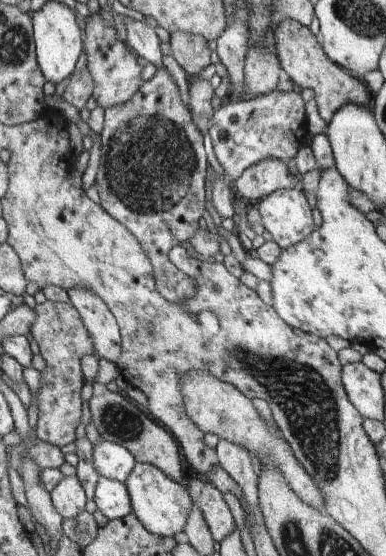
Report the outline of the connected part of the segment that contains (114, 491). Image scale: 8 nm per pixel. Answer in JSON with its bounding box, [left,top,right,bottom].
[94,476,133,520]

